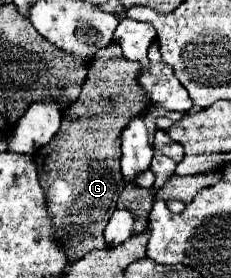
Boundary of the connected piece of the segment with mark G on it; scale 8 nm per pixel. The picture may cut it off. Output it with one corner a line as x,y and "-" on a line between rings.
113,41
99,49
91,61
87,81
83,83
77,101
63,111
59,133
33,155
39,169
39,183
47,199
55,241
61,243
71,261
83,259
93,249
107,247
103,229
111,219
125,185
119,165
119,133
131,117
143,115
149,107
147,95
135,79
137,73
139,63
127,61
119,45

